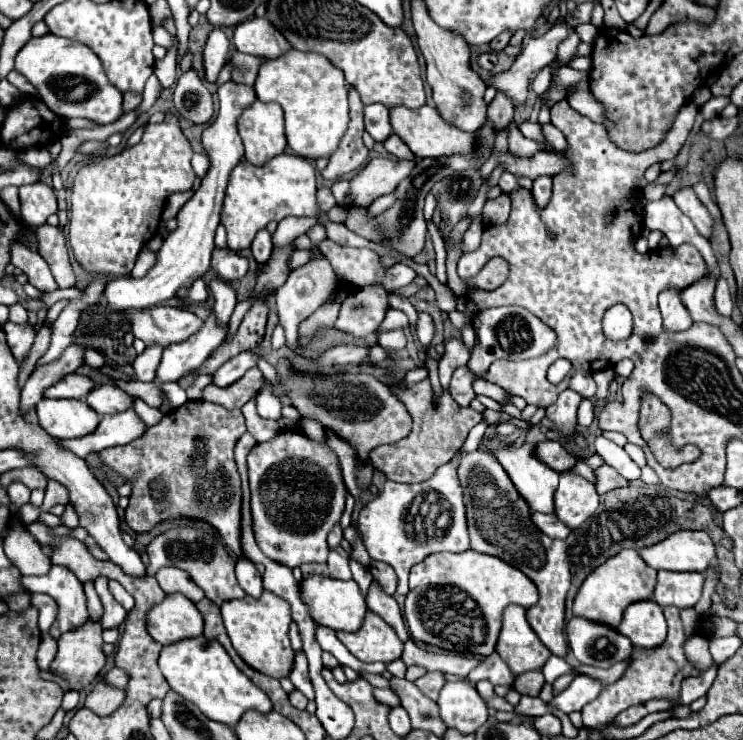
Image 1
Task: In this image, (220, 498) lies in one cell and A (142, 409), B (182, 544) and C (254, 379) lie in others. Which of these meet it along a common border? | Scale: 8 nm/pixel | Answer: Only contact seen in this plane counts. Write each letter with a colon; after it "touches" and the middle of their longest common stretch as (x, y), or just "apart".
A: touches (157, 423)
B: touches (217, 535)
C: touches (221, 405)

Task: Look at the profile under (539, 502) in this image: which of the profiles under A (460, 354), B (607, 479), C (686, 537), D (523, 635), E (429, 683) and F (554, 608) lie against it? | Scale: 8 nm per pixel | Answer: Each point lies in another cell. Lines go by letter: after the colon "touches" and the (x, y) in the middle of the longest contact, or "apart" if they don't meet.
A: apart
B: apart
C: apart
D: apart
E: apart
F: touches (510, 478)

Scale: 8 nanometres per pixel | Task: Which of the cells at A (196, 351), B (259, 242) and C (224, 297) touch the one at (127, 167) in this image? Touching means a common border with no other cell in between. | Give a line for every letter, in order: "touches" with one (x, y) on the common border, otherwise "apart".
A: apart
B: apart
C: apart

